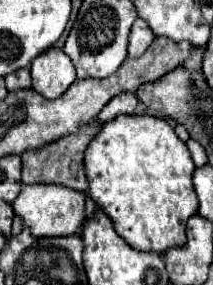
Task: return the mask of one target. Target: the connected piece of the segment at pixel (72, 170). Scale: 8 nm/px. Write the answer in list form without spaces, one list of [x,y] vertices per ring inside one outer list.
[[[83,124],[79,132],[71,132],[63,136],[63,140],[53,140],[51,144],[45,144],[39,150],[29,150],[21,156],[23,160],[23,184],[61,184],[79,192],[87,192],[87,176],[83,168],[83,152],[87,150],[87,144],[93,140],[93,136],[99,134],[99,126]]]

